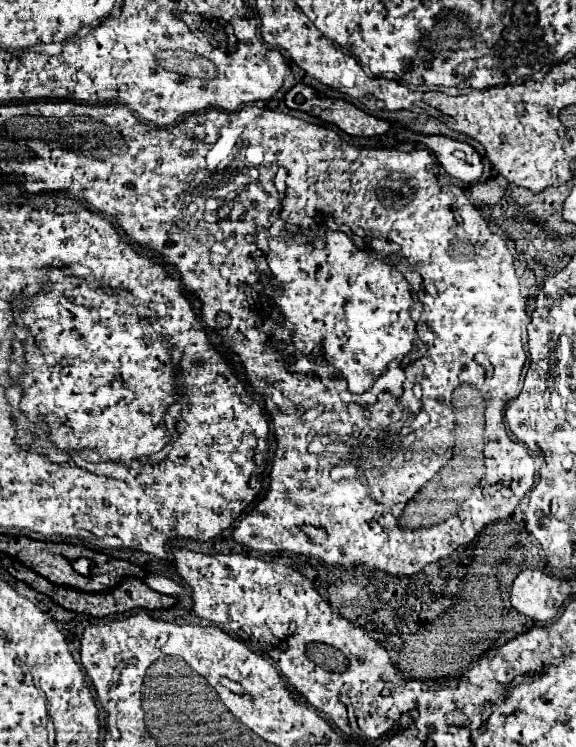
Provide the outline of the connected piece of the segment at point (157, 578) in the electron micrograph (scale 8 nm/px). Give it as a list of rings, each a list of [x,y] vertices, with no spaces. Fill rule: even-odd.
[[[148,575],[148,577],[144,579],[144,583],[146,583],[150,589],[154,589],[154,591],[158,591],[158,593],[162,593],[162,595],[182,595],[182,593],[186,593],[186,587],[184,587],[184,585],[178,585],[178,583],[174,583],[172,579],[162,577],[162,575]]]

